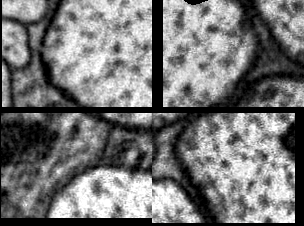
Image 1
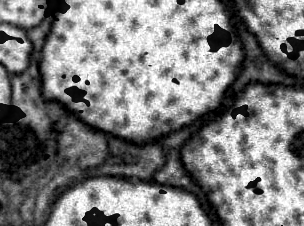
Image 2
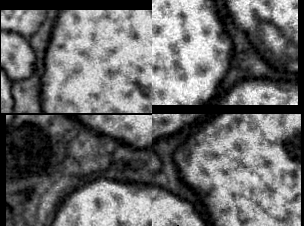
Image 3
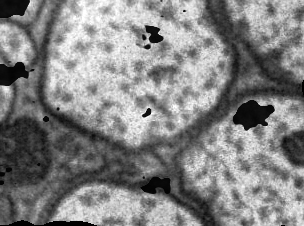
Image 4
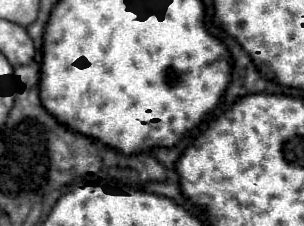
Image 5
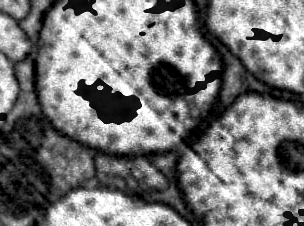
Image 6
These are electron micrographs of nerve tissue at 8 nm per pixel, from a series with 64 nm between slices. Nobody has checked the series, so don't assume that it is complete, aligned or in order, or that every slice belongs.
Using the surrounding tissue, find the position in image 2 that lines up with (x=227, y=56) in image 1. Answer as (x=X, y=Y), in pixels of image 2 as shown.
(x=216, y=63)

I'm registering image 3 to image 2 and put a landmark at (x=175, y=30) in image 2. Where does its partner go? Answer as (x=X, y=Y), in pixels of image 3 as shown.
(x=168, y=21)

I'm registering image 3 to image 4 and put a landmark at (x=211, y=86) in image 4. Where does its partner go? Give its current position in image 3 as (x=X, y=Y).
(x=204, y=77)

